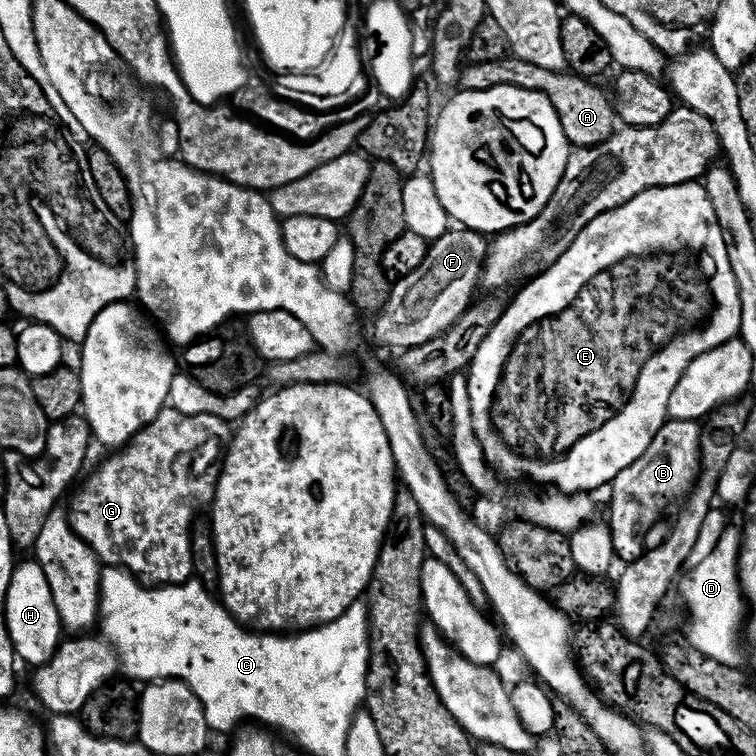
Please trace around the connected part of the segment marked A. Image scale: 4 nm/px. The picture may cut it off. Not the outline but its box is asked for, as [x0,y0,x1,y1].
[516,59,618,148]

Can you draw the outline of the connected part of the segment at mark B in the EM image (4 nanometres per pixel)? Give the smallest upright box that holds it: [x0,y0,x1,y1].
[606,419,701,561]

